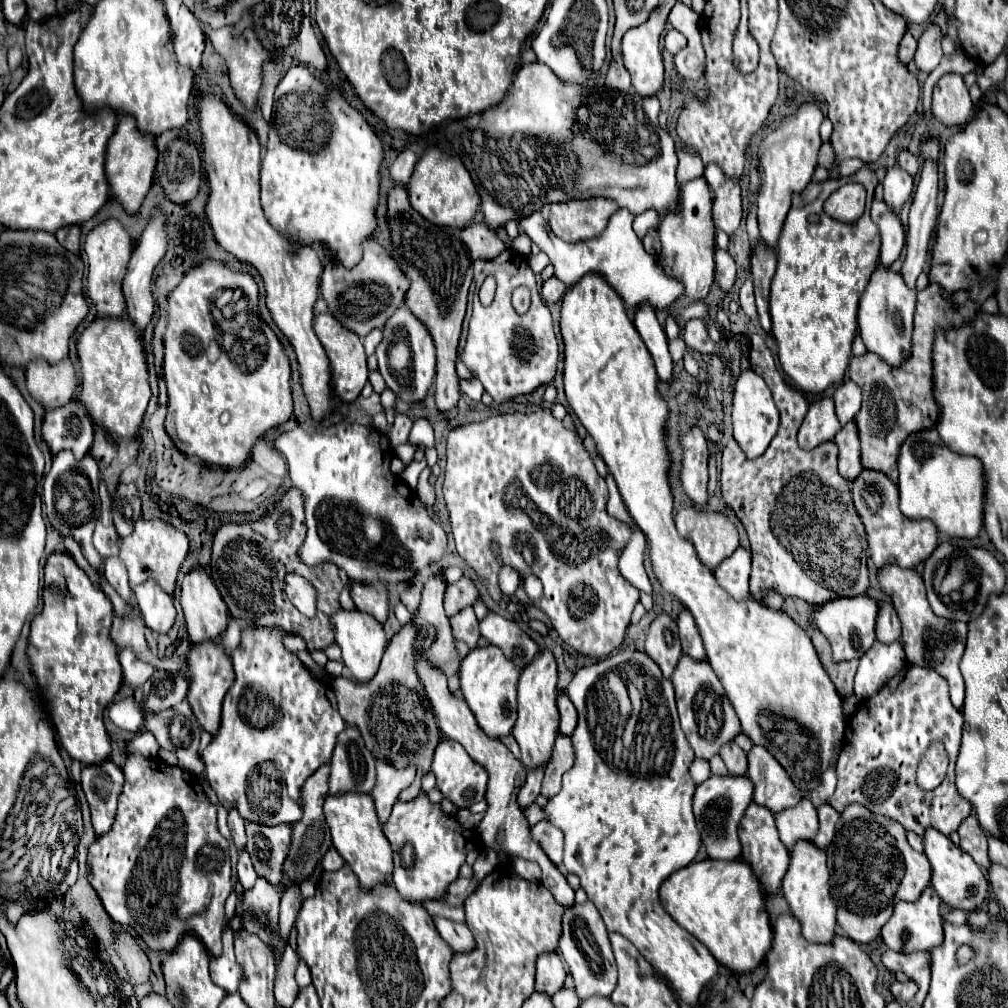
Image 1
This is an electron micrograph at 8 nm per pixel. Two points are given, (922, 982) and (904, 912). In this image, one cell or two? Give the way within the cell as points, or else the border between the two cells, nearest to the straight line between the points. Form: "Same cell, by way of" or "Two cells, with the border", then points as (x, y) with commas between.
Two cells, with the border (883, 946), (889, 947), (891, 950), (903, 954), (913, 954), (916, 952), (930, 951)

